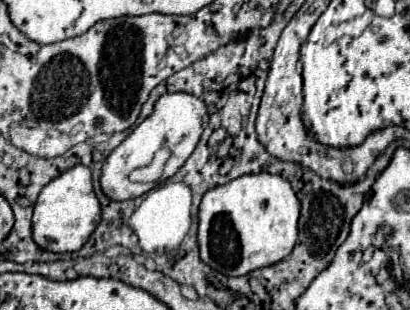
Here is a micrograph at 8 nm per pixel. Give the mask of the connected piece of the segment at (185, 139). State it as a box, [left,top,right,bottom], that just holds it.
[100,93,208,201]

